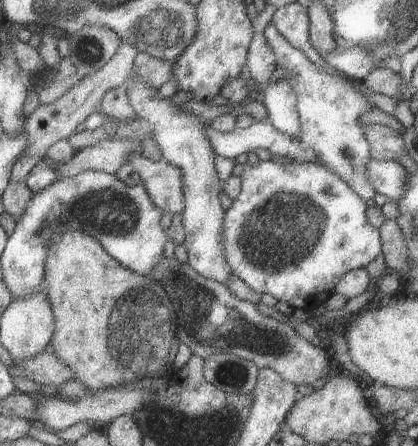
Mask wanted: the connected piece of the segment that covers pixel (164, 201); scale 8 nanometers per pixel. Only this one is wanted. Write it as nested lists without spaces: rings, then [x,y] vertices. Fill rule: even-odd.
[[[142,153],[129,155],[129,164],[139,174],[140,181],[147,189],[151,201],[167,213],[183,213],[185,199],[183,193],[183,173],[179,167],[162,159],[154,161]]]

